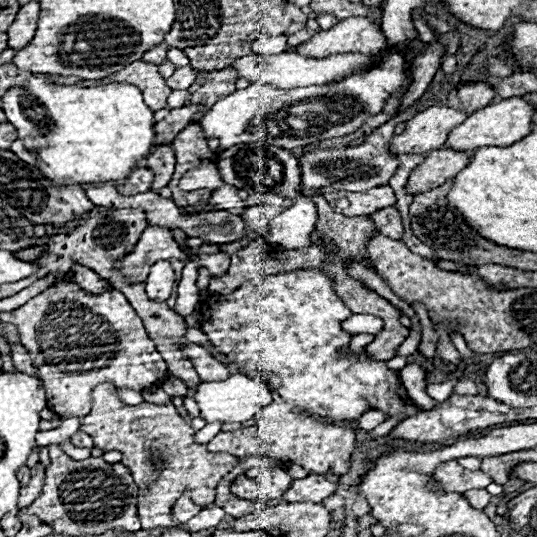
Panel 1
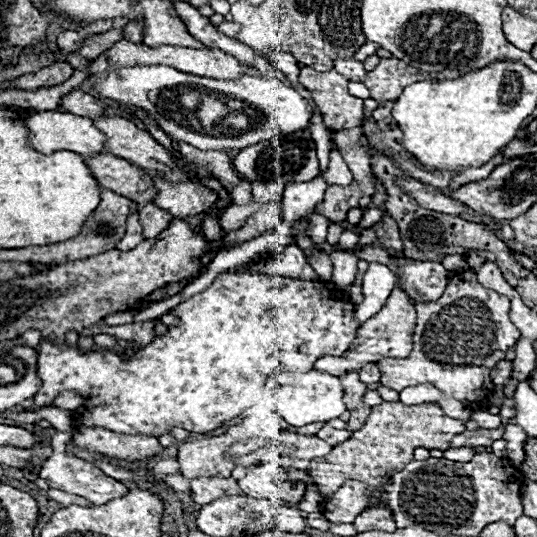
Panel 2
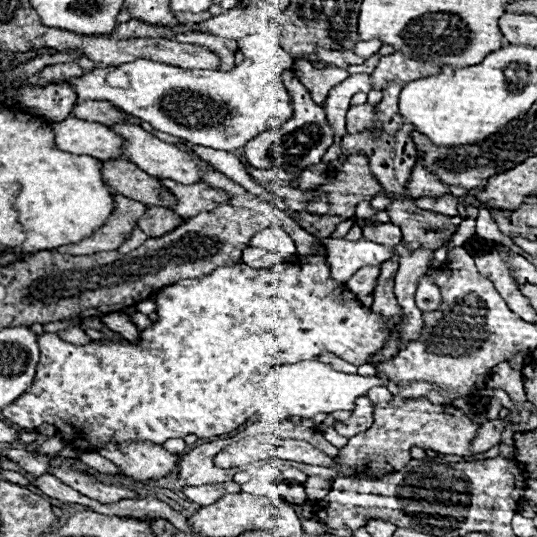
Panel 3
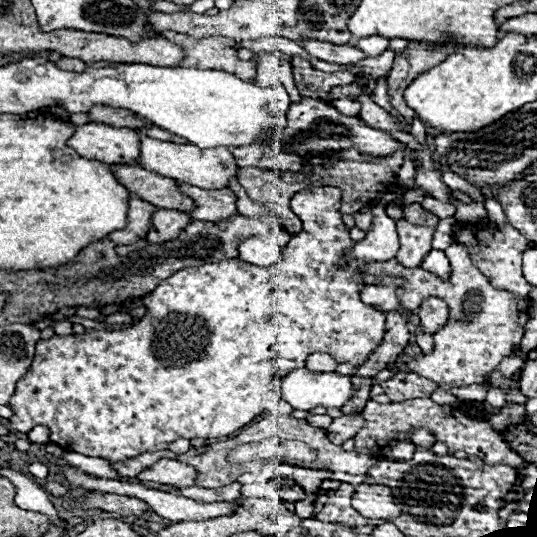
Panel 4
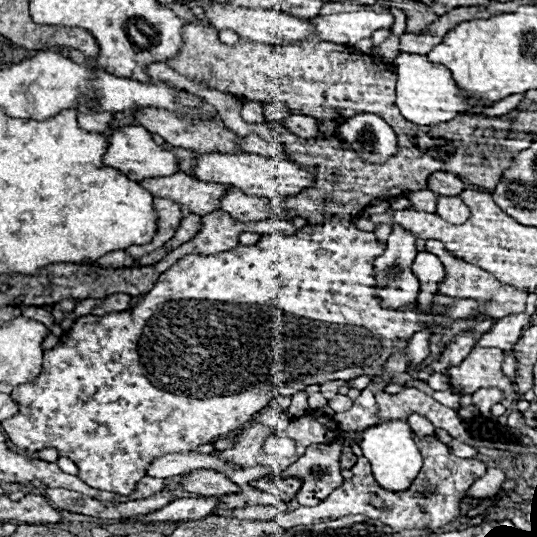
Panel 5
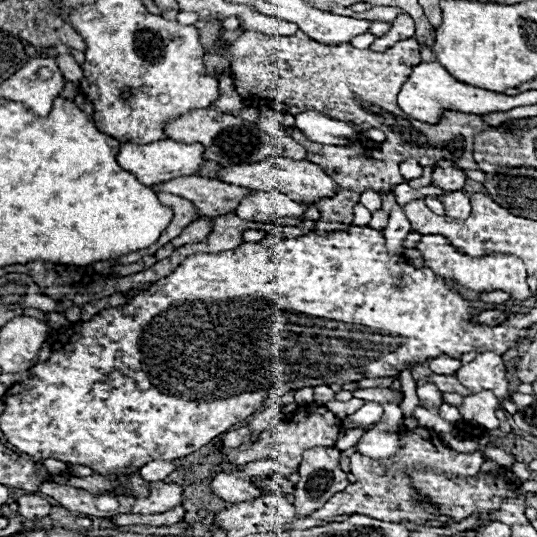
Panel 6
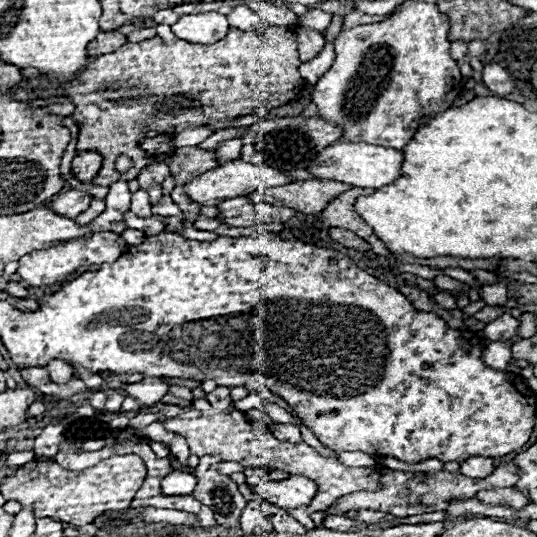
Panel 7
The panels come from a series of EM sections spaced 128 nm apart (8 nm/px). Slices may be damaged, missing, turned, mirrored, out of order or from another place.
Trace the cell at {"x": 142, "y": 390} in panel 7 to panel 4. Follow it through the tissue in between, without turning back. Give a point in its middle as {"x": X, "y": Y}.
{"x": 402, "y": 453}

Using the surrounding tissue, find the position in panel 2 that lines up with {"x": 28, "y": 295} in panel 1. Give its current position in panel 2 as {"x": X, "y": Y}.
{"x": 508, "y": 295}

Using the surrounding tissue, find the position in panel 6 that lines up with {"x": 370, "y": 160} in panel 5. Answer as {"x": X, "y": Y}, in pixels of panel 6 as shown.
{"x": 370, "y": 160}

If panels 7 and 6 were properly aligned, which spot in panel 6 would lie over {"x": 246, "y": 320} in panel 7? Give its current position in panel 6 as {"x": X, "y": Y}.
{"x": 290, "y": 320}

